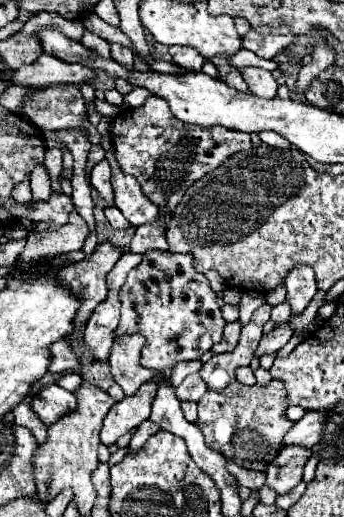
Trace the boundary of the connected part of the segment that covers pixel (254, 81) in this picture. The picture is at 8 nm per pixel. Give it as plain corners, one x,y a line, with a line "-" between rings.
239,67
239,73
243,75
251,93
255,93
257,97
273,99
277,95
277,81
269,71
259,67

